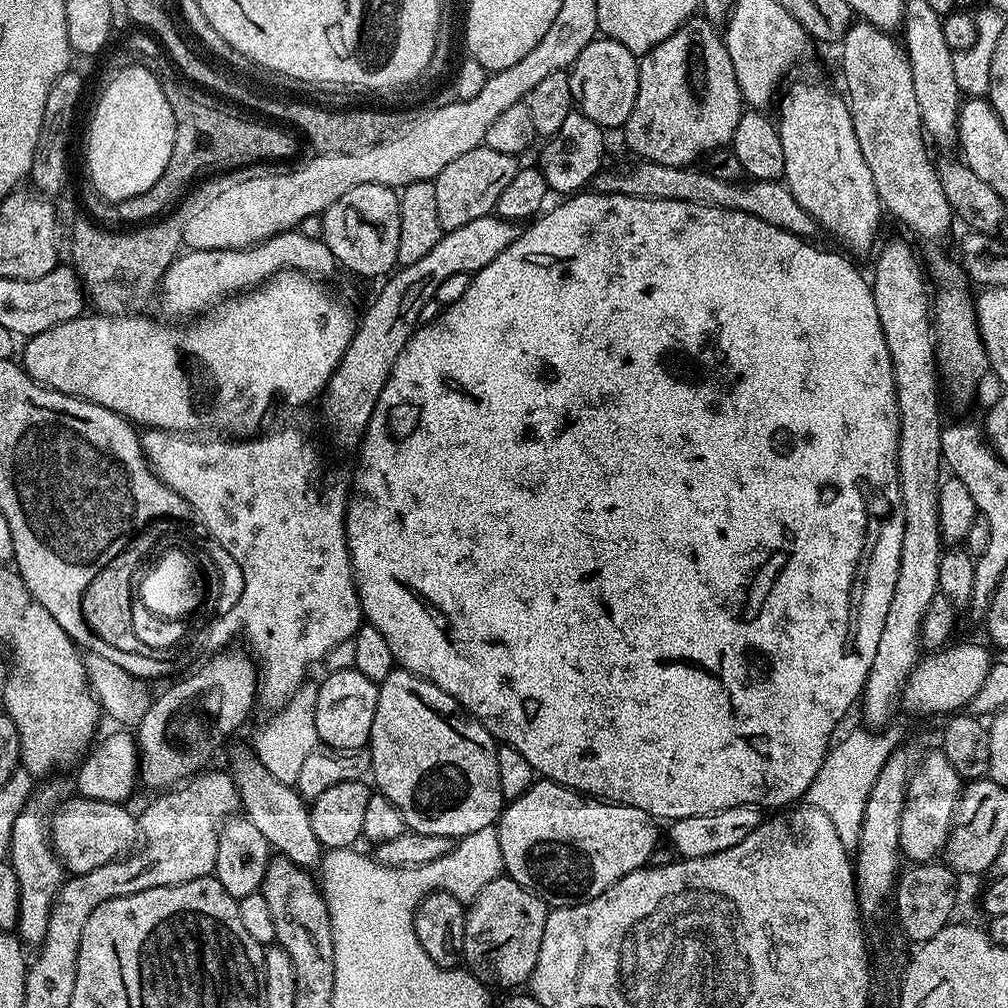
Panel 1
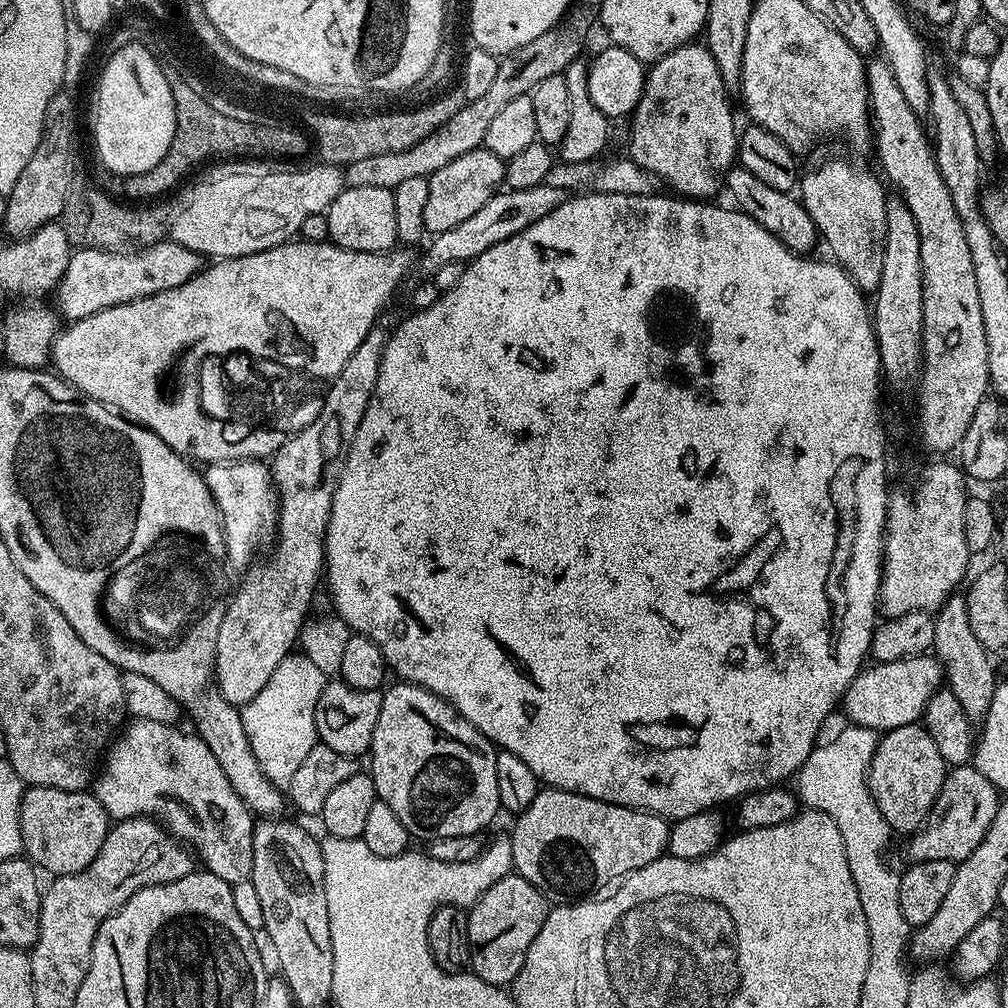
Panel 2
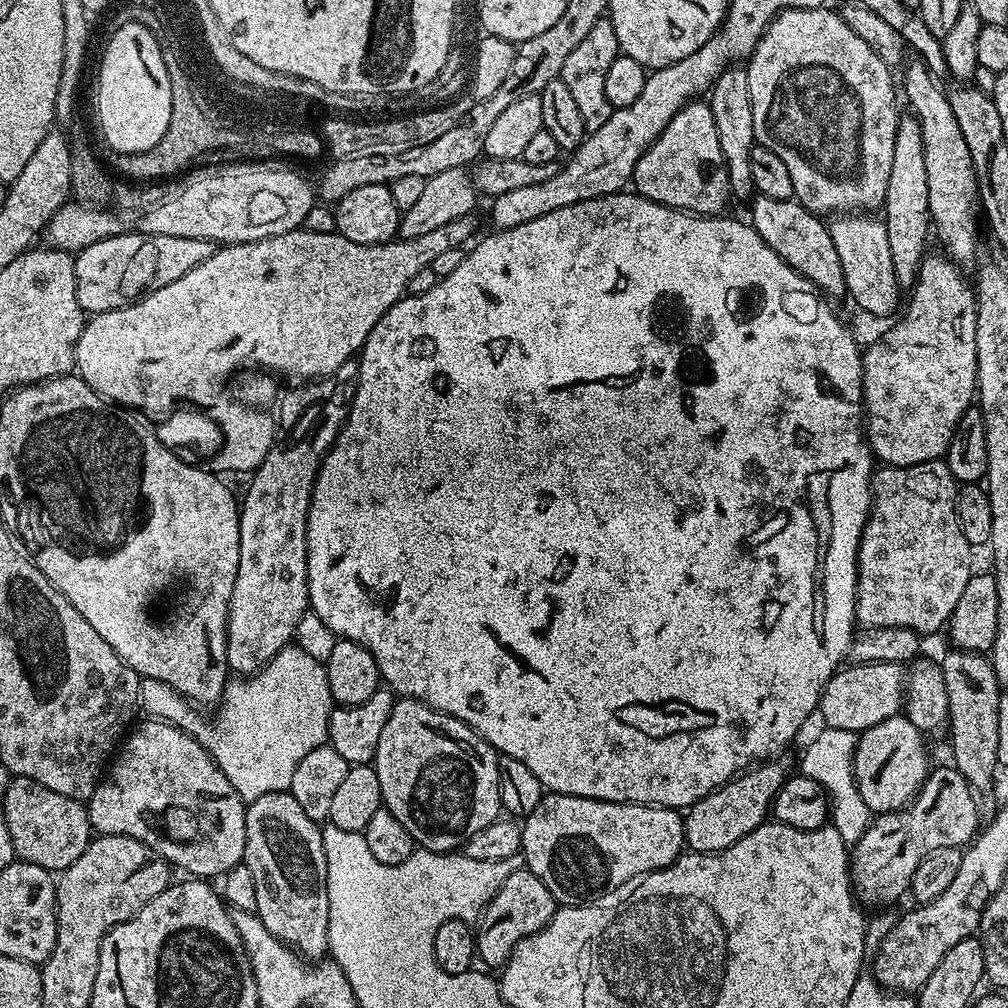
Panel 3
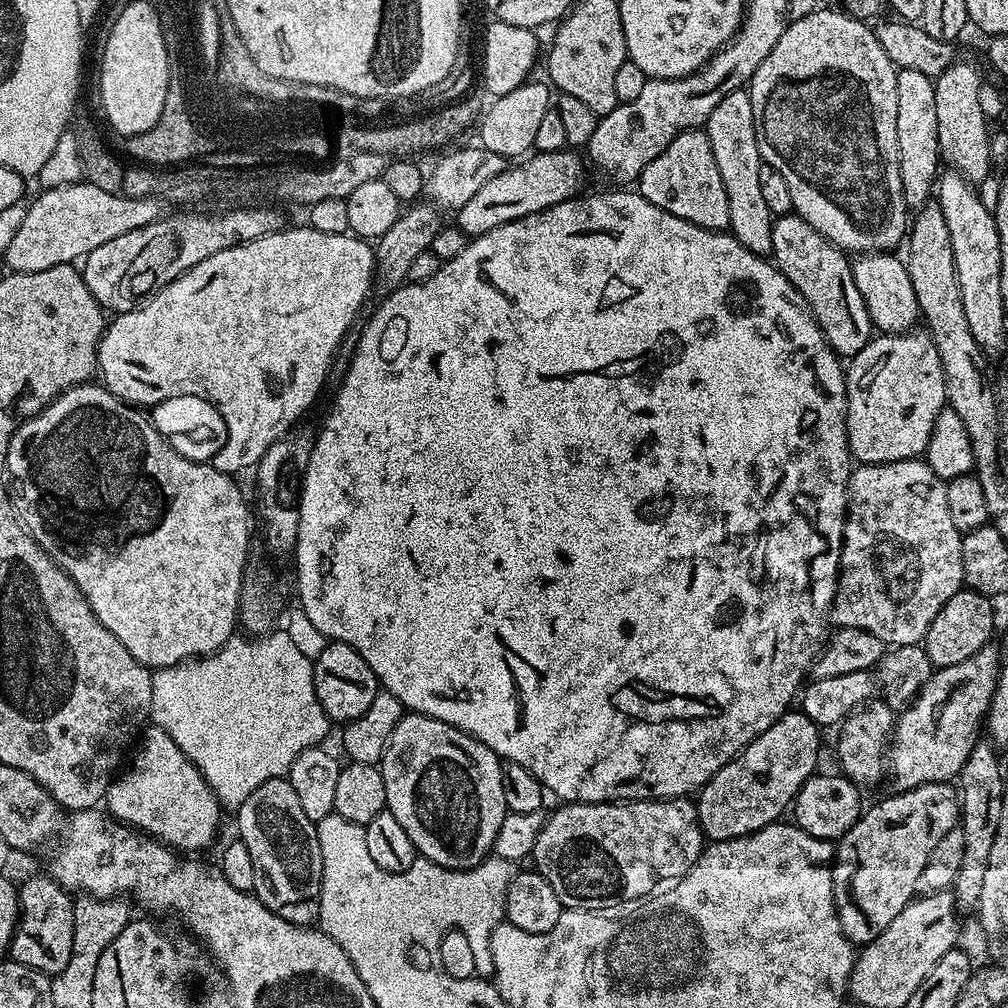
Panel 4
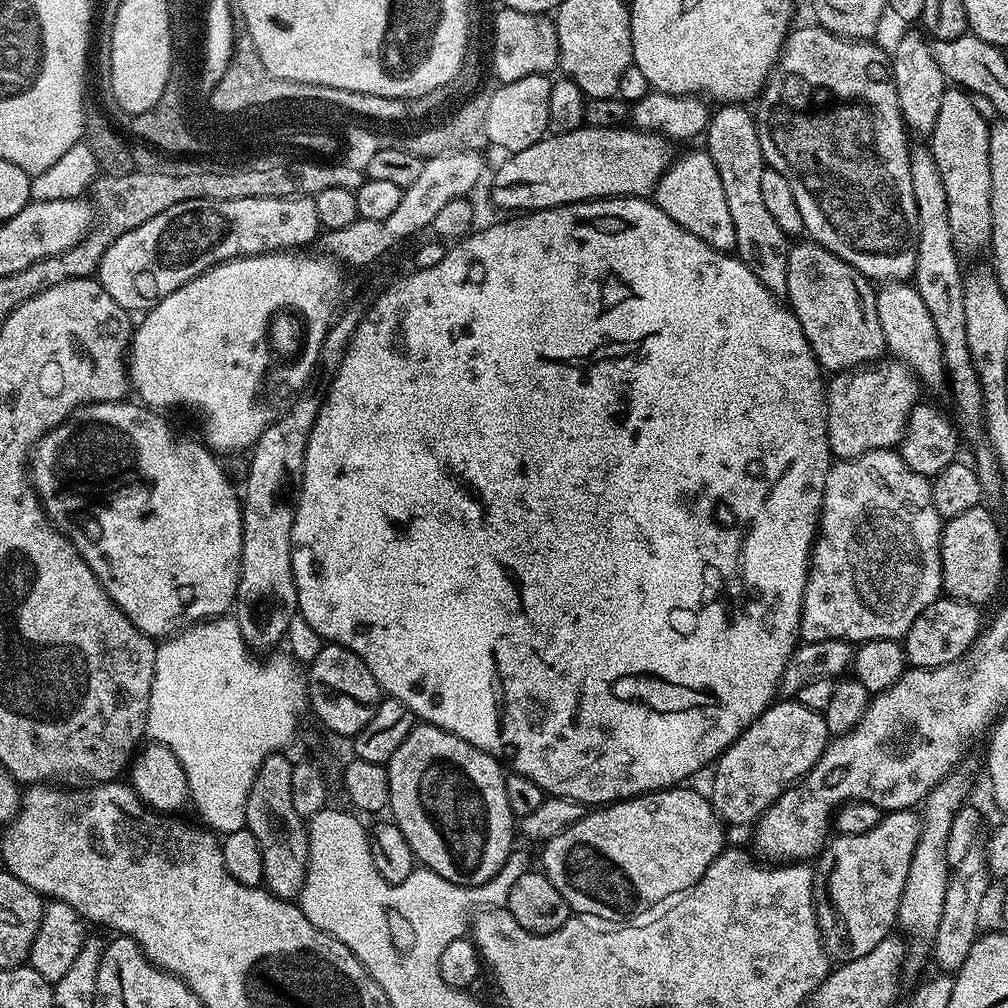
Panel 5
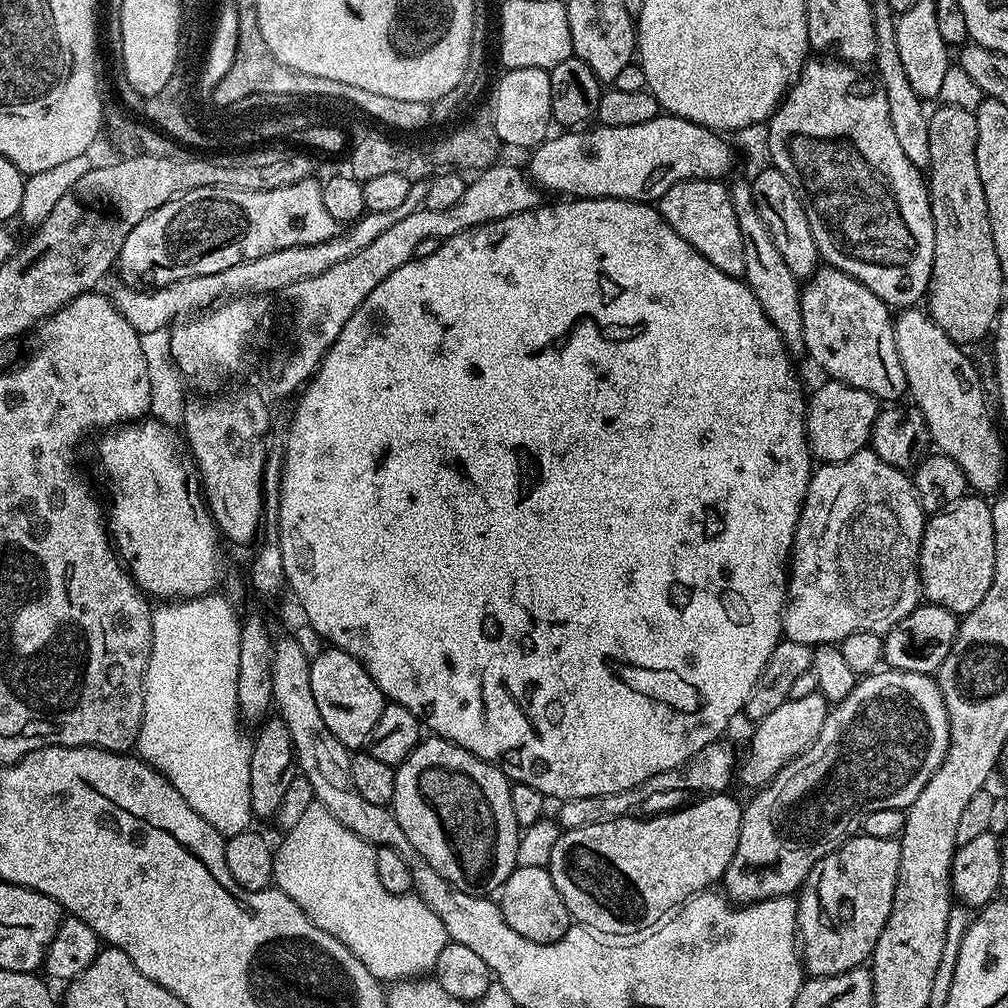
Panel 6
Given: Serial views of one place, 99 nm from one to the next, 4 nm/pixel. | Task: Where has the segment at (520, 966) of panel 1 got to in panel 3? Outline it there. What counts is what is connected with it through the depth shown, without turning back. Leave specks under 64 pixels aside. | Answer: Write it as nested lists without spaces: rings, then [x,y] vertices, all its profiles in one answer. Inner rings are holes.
[[[527,866],[514,870],[514,874],[502,882],[498,894],[494,894],[494,898],[480,913],[478,927],[474,932],[479,963],[499,969],[508,961],[514,946],[518,946],[522,938],[542,930],[551,922],[557,907],[556,899],[550,890],[546,890],[546,882],[542,882],[538,874],[531,872]]]

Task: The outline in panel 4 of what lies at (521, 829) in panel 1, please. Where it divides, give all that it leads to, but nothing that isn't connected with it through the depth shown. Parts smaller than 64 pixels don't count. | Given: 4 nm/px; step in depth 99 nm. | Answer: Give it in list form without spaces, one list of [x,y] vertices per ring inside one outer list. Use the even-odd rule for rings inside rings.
[[[677,798],[674,800],[634,800],[631,802],[609,802],[607,804],[581,804],[579,802],[568,802],[557,810],[553,816],[549,815],[545,819],[542,830],[538,834],[538,842],[534,842],[534,850],[531,859],[536,860],[534,864],[535,871],[546,878],[546,882],[550,882],[550,886],[554,886],[554,894],[558,894],[561,905],[565,909],[581,908],[587,912],[604,912],[612,910],[615,904],[628,904],[631,900],[635,902],[643,901],[645,898],[651,897],[657,891],[659,880],[663,882],[675,882],[681,880],[688,871],[694,866],[694,862],[698,862],[700,853],[706,847],[706,837],[701,831],[700,824],[696,816],[696,805],[691,799]]]

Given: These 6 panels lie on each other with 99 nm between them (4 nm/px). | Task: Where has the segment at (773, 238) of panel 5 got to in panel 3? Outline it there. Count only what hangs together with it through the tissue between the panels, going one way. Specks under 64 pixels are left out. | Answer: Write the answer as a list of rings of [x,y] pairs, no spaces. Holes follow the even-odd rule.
[[[747,67],[727,68],[713,82],[707,103],[714,114],[714,126],[718,126],[718,142],[722,145],[722,154],[726,158],[729,193],[735,199],[737,196],[738,199],[747,201],[754,192],[750,178],[750,150],[756,144],[754,110],[750,106],[750,82]]]

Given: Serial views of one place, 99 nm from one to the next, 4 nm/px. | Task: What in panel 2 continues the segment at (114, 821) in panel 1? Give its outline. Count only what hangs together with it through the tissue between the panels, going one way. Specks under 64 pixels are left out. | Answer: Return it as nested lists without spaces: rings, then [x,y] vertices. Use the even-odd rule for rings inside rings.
[[[25,787],[24,797],[20,803],[20,843],[27,859],[36,865],[37,869],[44,868],[49,877],[78,874],[94,862],[98,850],[102,850],[102,842],[106,842],[106,834],[110,827],[110,817],[99,800],[91,791],[71,792],[57,788]]]

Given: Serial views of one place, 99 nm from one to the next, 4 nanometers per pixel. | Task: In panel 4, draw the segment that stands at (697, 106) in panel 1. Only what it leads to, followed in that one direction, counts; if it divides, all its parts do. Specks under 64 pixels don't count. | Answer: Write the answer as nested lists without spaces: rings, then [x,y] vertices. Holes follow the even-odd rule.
[[[707,131],[680,132],[640,171],[638,191],[654,206],[706,230],[722,232],[730,222],[730,202],[726,198],[726,186],[722,186],[722,174],[718,174],[718,162],[714,162],[714,150],[710,150]]]

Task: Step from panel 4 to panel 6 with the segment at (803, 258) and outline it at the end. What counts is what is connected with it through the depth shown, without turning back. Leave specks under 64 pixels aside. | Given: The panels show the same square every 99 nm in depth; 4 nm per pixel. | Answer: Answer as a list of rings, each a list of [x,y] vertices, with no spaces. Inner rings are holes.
[[[831,266],[817,267],[811,276],[807,277],[800,293],[802,306],[802,330],[804,331],[804,351],[825,373],[825,377],[840,380],[843,384],[854,386],[858,390],[866,390],[874,394],[881,402],[896,402],[908,391],[906,370],[902,370],[902,358],[898,354],[898,342],[894,338],[893,313],[889,305],[878,298],[862,282],[858,282],[850,274]]]

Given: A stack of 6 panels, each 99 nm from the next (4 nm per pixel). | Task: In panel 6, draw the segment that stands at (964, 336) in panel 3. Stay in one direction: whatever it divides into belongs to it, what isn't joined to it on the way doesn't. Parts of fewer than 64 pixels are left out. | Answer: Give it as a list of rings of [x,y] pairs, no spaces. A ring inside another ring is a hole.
[[[828,378],[823,382],[825,384],[818,385],[816,393],[813,396],[811,393],[806,400],[808,449],[820,464],[846,462],[869,447],[872,427],[882,404],[874,394],[843,384],[840,380]]]

